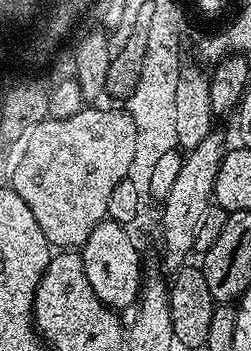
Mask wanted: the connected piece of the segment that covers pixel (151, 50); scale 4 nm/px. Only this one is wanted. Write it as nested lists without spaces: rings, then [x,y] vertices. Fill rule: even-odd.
[[[165,40],[147,42],[142,71],[138,85],[131,97],[126,101],[127,112],[135,121],[136,137],[134,156],[127,171],[126,180],[133,184],[142,195],[149,191],[151,174],[161,156],[174,148],[172,119],[174,116],[174,69],[168,59],[174,55],[174,49]]]

